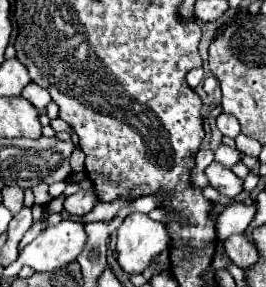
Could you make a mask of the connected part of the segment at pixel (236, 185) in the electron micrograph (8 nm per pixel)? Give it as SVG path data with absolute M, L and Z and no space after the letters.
M212 162L206 168L206 176L210 186L214 186L220 194L228 198L236 198L244 190L244 182L236 174L232 174L232 170L228 170L226 166L220 166L220 162Z

